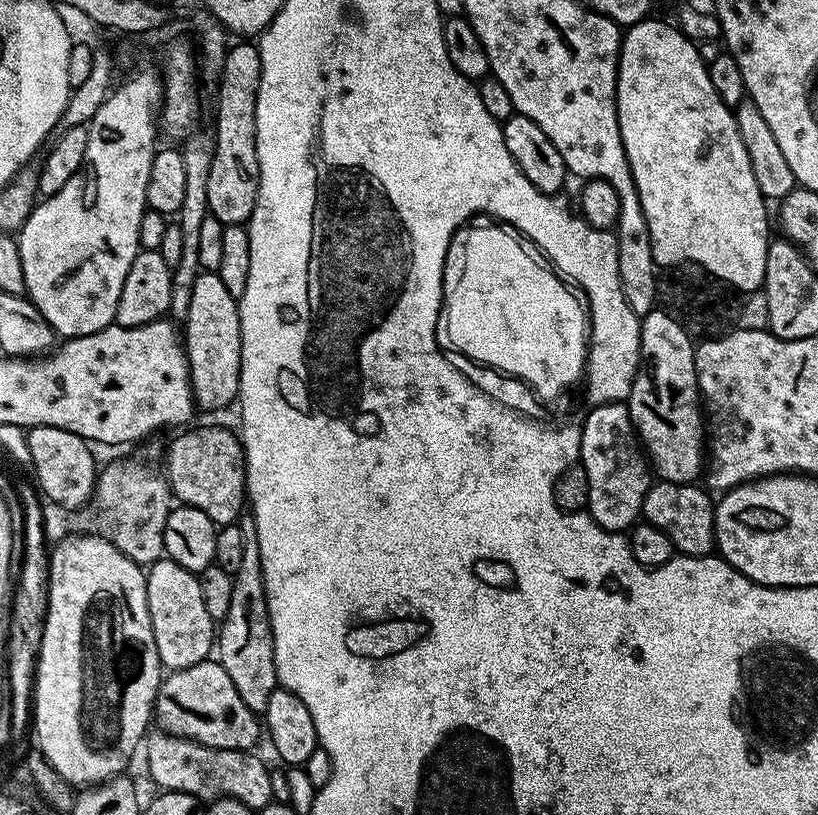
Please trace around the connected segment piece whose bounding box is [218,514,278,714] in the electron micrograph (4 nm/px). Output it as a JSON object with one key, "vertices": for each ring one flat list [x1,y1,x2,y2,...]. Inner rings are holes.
{"vertices":[[250,514,241,515,238,523,246,550,232,577,230,611,218,624,218,663,226,670,226,674,230,674,230,682,234,682,234,690,238,690,242,702,246,702,252,712,263,714,266,702,270,702,270,694,278,686,274,666,274,638,270,630,268,595,262,578,262,554,258,550,256,523]]}

